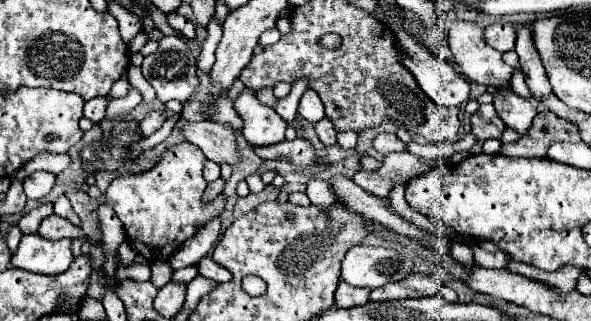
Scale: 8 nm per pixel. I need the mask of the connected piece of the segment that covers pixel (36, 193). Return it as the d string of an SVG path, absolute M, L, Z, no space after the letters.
M34 172L24 180L24 194L28 198L42 198L52 190L54 180L56 176L50 172Z

